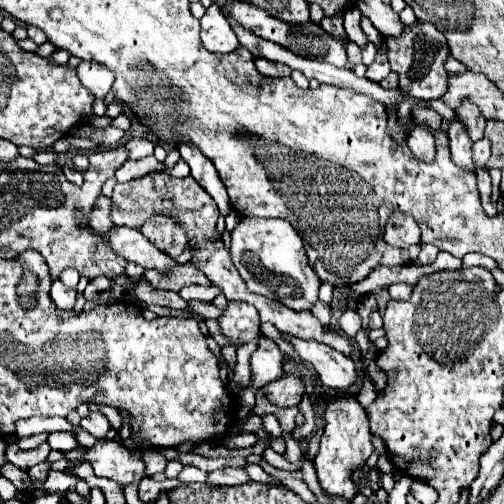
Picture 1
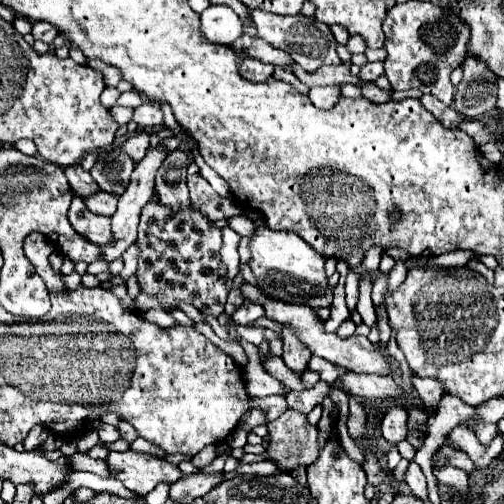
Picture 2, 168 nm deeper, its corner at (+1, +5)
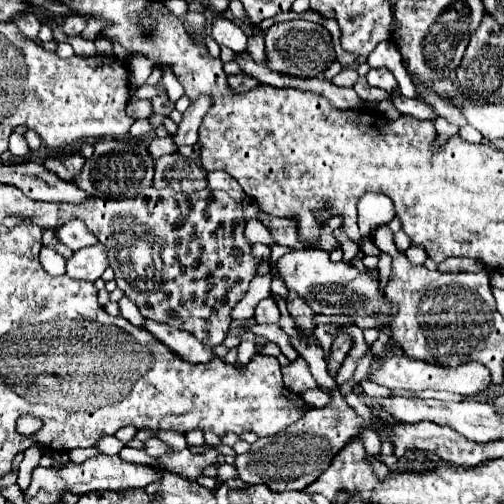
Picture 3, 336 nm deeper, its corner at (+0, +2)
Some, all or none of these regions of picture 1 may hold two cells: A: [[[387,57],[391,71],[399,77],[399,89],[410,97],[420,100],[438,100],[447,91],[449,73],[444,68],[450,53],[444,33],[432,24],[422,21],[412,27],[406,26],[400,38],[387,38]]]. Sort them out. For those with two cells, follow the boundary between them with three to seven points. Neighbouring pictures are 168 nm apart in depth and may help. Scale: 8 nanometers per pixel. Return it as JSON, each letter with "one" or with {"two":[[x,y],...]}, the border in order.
{"A":"one"}

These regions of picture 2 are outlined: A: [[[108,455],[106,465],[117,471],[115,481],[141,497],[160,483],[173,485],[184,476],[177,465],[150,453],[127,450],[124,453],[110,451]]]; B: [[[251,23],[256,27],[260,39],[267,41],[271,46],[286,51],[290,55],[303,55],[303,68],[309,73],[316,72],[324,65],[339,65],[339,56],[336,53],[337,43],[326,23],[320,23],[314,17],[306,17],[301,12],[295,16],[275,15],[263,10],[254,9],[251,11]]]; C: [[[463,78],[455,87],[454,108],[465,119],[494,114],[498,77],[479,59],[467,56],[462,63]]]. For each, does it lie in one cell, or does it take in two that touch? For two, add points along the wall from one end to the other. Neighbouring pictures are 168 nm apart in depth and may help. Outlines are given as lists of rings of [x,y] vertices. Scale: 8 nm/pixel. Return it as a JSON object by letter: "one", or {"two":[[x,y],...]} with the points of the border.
{"A":"one","B":"one","C":"one"}

